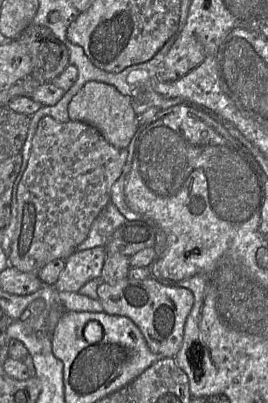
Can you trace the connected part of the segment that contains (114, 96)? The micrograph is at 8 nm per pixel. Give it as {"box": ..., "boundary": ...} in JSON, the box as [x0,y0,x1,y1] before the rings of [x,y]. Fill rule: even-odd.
{"box":[68,82,139,149],"boundary":[[[103,82],[85,83],[70,101],[68,114],[71,121],[88,123],[97,128],[111,145],[119,149],[129,146],[139,126],[129,98],[122,95],[114,86]]]}

